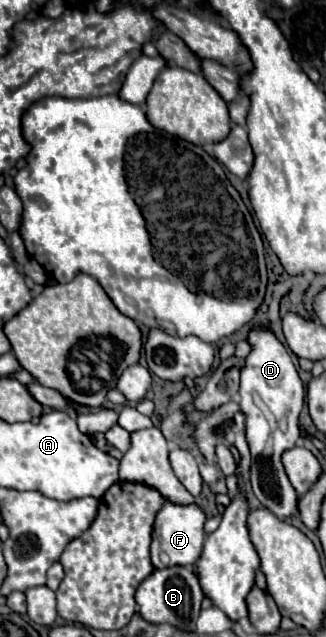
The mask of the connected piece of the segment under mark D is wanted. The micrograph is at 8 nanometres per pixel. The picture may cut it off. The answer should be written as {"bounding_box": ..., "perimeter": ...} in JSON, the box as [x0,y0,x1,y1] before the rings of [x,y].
{"bounding_box":[240,328,304,520],"perimeter":[[[266,328],[250,332],[252,352],[246,358],[240,378],[240,412],[246,416],[246,442],[252,454],[250,486],[254,496],[274,516],[290,520],[298,516],[298,494],[288,482],[282,466],[284,450],[290,450],[300,440],[298,416],[304,406],[304,386],[292,364],[288,350]]]}

